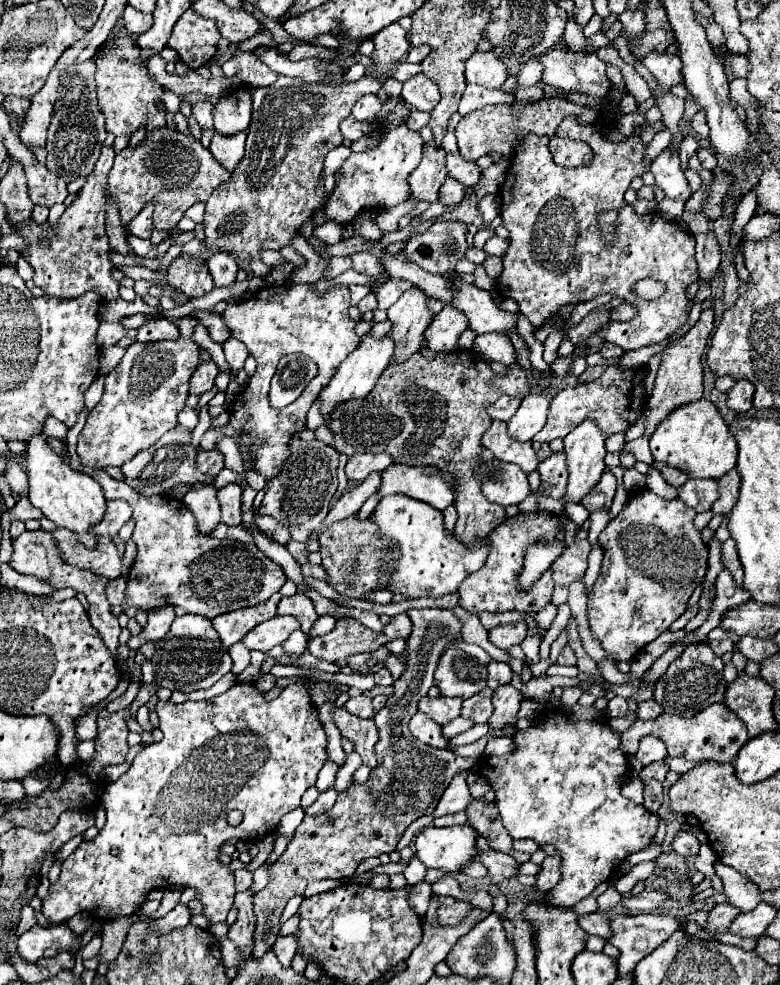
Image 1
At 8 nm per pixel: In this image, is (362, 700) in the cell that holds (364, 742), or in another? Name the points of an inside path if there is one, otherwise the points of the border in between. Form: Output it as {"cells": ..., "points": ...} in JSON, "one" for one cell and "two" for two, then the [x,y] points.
{"cells":"two","points":[[343,708],[346,708],[350,713],[352,713],[352,715],[358,716],[359,718],[374,718]]}

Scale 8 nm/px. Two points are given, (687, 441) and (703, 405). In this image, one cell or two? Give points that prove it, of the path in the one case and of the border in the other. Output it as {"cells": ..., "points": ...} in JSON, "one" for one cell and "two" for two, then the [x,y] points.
{"cells":"one","points":[[699,425]]}

